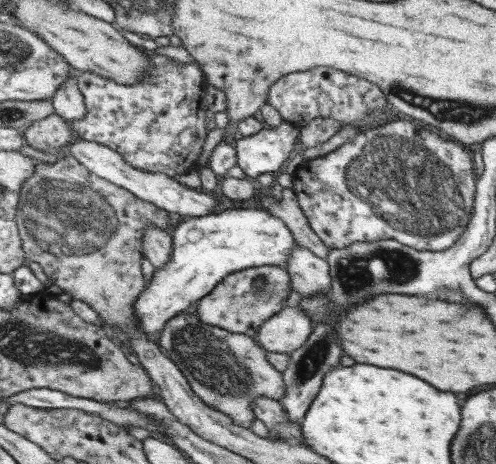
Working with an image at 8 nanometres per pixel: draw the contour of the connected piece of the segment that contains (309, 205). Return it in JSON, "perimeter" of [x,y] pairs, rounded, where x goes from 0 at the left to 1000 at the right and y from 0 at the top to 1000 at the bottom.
{"perimeter":[[[788,252],[786,261],[756,276],[740,274],[708,304],[700,304],[679,321],[627,345],[617,343],[599,360],[591,375],[591,407],[599,420],[601,446],[615,463],[629,500],[647,517],[661,537],[700,532],[702,526],[720,522],[752,522],[752,517],[800,517],[802,524],[843,541],[895,541],[919,524],[933,500],[952,459],[954,425],[958,418],[954,347],[950,345],[952,317],[929,317],[931,310],[897,302],[897,293],[883,293],[873,276],[859,276],[857,265],[827,256]]]}

